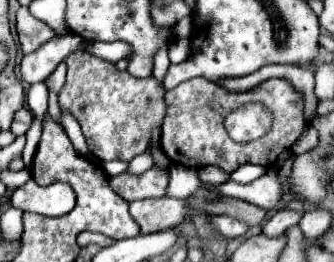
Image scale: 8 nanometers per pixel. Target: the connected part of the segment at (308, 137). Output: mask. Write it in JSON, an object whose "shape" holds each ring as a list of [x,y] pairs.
{"shape":[[[308,125],[300,138],[292,145],[291,151],[294,155],[299,155],[314,149],[317,145],[318,132],[312,125]]]}

